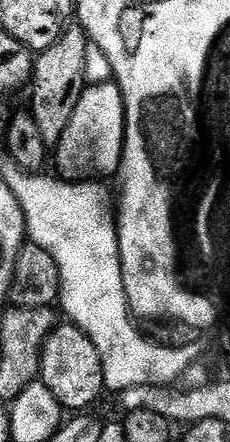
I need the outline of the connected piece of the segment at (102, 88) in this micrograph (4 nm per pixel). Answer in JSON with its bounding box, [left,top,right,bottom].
[56,82,126,181]

